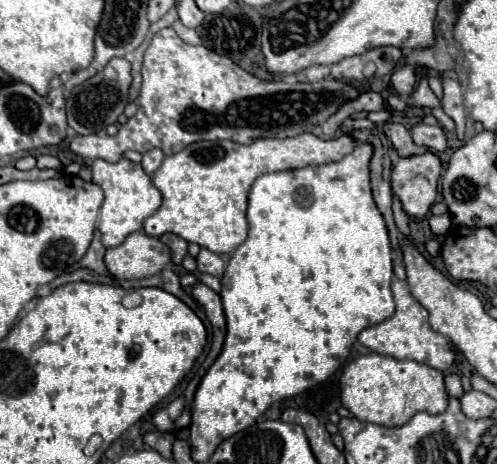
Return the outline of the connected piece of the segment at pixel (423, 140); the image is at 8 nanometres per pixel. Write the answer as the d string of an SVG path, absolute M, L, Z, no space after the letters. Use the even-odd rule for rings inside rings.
M416 124L412 128L412 138L414 144L426 146L432 152L444 152L446 146L446 136L440 126L428 126L428 124Z

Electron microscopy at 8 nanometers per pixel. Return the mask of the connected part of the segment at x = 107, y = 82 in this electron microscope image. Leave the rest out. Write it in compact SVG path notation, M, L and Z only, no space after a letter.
M112 58L102 72L86 80L84 84L66 92L66 114L68 126L76 134L100 134L108 124L116 124L118 116L124 112L128 104L128 90L132 84L132 66L126 58Z

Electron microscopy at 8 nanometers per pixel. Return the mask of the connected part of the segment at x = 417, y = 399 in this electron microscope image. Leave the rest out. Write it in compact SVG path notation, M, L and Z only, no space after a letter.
M376 352L346 364L340 376L340 400L358 420L380 426L404 426L416 412L442 414L448 406L444 374L426 364L396 360Z

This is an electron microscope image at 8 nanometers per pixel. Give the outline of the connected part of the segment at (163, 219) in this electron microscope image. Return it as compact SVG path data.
M298 134L294 138L260 138L252 144L236 144L232 140L196 142L188 148L166 156L162 166L152 174L152 184L162 194L162 206L144 220L142 228L148 236L176 234L186 242L208 248L214 254L228 254L246 240L246 204L252 182L266 172L320 166L342 160L354 148L350 136L338 140L322 140L314 134Z

